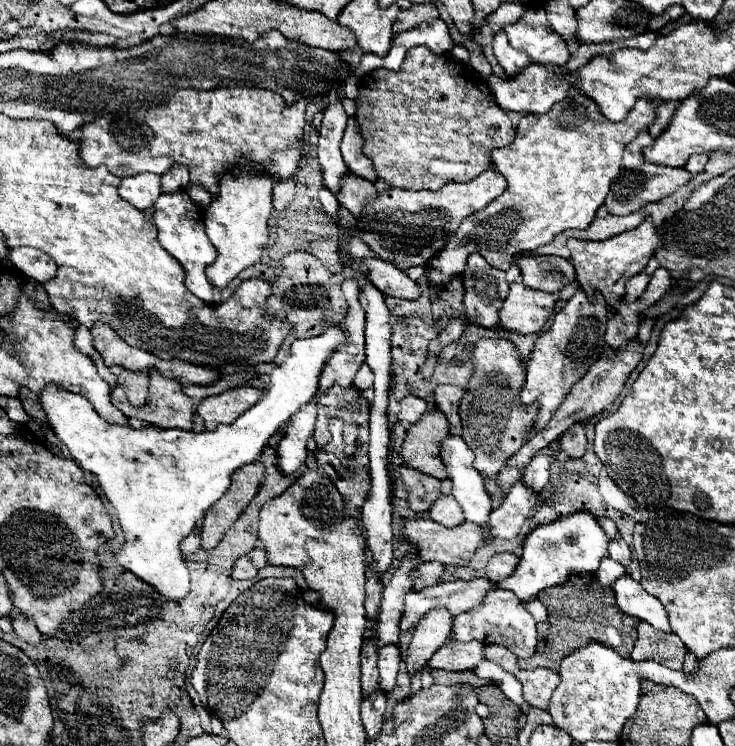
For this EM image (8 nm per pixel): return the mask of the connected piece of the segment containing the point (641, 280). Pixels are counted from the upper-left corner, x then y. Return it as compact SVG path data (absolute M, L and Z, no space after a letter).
M644 272L632 276L632 278L626 282L626 296L624 296L624 302L628 302L628 304L630 304L630 302L636 302L636 300L642 296L642 292L646 290L648 282L650 282L650 276L644 274Z

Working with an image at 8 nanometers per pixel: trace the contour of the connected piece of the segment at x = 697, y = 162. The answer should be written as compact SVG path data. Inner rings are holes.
M702 154L702 156L692 156L692 158L688 160L688 164L684 166L684 170L692 172L692 176L696 176L698 172L702 172L702 170L704 170L704 166L706 166L708 158L710 158L710 154Z

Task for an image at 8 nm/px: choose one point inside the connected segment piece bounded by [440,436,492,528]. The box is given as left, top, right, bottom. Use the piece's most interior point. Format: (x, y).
(468, 488)

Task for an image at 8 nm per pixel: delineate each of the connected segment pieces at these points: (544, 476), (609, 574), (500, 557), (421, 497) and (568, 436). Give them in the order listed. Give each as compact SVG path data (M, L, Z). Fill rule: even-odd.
M548 448L540 450L532 462L528 464L528 468L524 470L524 476L522 476L522 482L524 486L534 492L534 494L542 494L546 484L550 482L550 474L552 474L552 464L554 460L550 458L550 452Z
M604 558L602 564L600 564L600 568L598 568L598 572L596 572L596 578L598 578L598 582L602 586L612 586L614 580L618 576L622 576L622 574L626 574L626 568L622 564L614 562L612 558Z
M496 554L492 556L492 560L488 562L488 568L486 568L486 578L492 580L492 582L500 582L504 578L508 578L516 566L518 566L518 556L516 554Z
M400 466L400 476L408 490L408 504L414 512L426 512L440 496L440 480L422 474L414 468Z
M582 422L572 424L572 428L568 428L564 432L564 438L560 438L560 444L562 444L562 450L566 452L568 458L572 458L572 460L582 458L584 450L586 450L586 430L584 430L584 424Z

